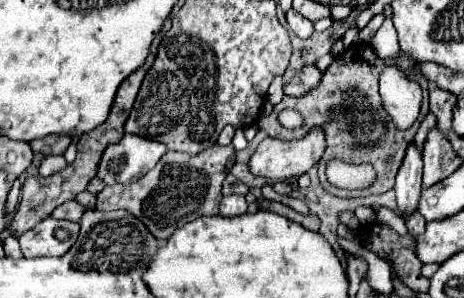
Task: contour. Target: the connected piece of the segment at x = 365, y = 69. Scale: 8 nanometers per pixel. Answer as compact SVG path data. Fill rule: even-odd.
M355 43L351 49L347 49L339 57L335 57L335 61L323 71L323 81L319 83L319 87L315 87L315 91L311 91L307 97L283 95L281 103L275 105L273 113L269 117L263 117L257 125L261 129L265 129L267 135L277 137L277 139L295 139L303 131L309 131L313 125L323 125L325 137L327 137L327 149L325 149L325 157L319 161L321 185L331 195L337 195L337 197L367 197L367 195L385 193L385 191L393 189L395 175L397 175L397 171L405 159L405 151L413 143L413 137L415 137L419 123L421 123L421 119L419 119L411 129L397 131L391 125L391 121L387 121L387 113L383 113L381 97L379 97L379 75L385 67L387 67L387 61L379 59L369 45ZM283 109L295 109L297 113L301 113L303 125L297 129L283 127L277 119ZM331 109L337 109L335 121L329 119ZM331 159L341 159L341 161L351 163L351 165L369 163L369 165L373 165L377 179L373 185L369 185L365 189L353 189L353 191L351 189L339 189L339 187L331 185L327 181L327 175L325 175L325 167Z

